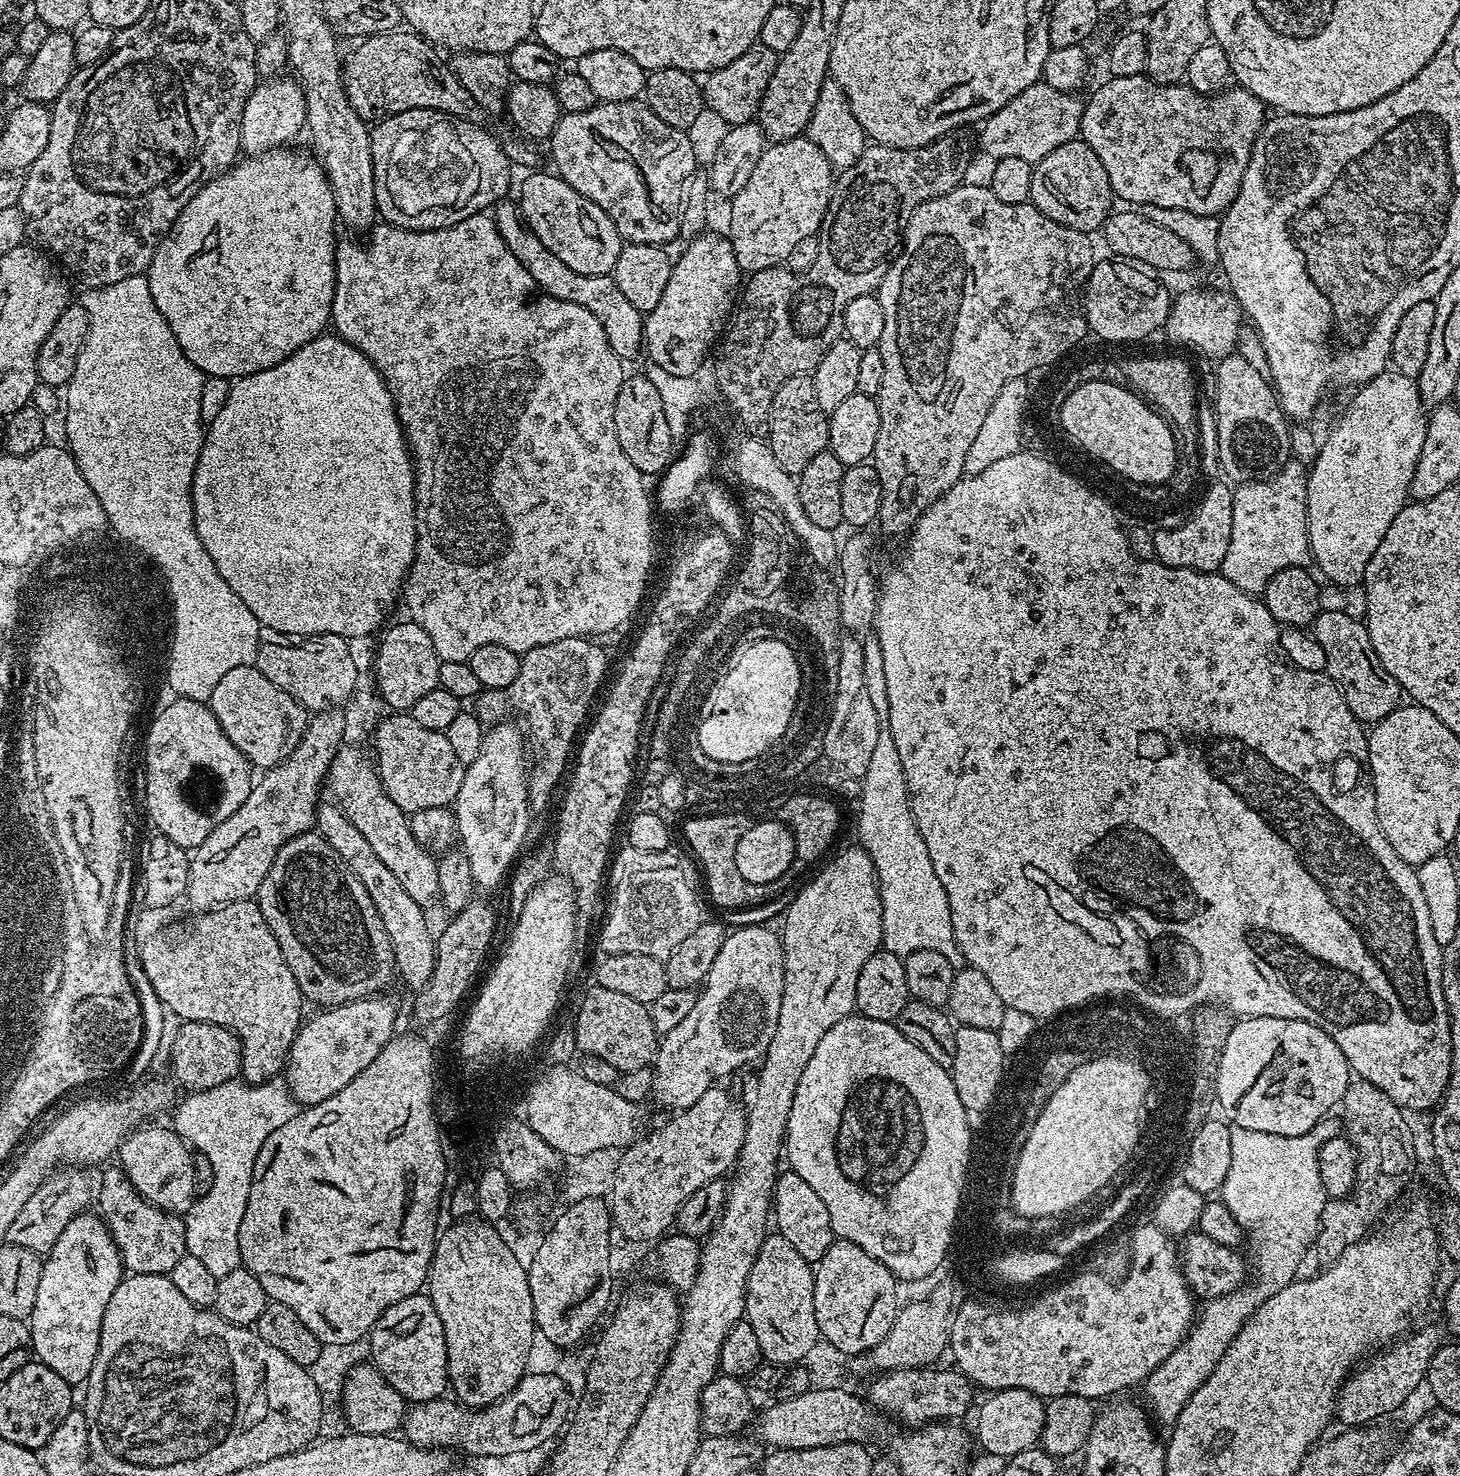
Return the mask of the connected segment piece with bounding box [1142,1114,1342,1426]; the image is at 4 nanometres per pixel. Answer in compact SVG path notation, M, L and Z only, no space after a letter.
M1336 1114L1323 1116L1306 1134L1297 1136L1230 1127L1230 1171L1218 1196L1244 1229L1246 1246L1256 1267L1256 1284L1245 1283L1235 1292L1204 1300L1184 1341L1144 1381L1142 1391L1148 1395L1147 1407L1165 1426L1175 1424L1186 1402L1194 1398L1194 1390L1214 1374L1214 1366L1222 1362L1222 1354L1226 1354L1230 1342L1234 1342L1238 1330L1254 1315L1256 1307L1297 1279L1296 1271L1308 1247L1313 1247L1322 1210L1330 1199L1318 1170L1320 1147L1341 1132L1342 1120Z

